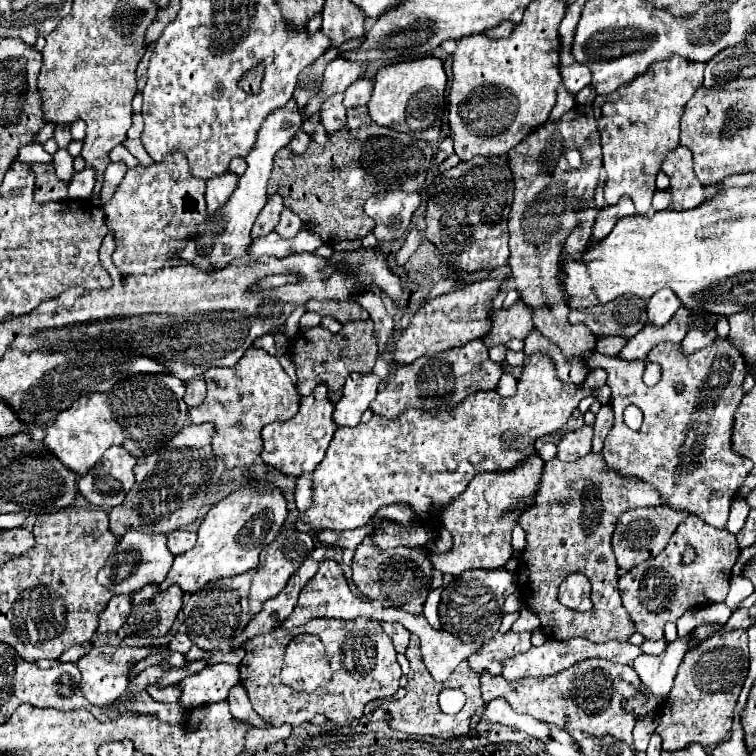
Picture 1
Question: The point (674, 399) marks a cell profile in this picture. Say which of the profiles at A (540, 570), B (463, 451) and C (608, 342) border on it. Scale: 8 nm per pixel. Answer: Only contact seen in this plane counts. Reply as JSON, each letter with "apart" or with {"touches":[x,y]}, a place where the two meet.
{"A":{"touches":[635,477]},"B":{"touches":[610,393]},"C":{"touches":[605,355]}}

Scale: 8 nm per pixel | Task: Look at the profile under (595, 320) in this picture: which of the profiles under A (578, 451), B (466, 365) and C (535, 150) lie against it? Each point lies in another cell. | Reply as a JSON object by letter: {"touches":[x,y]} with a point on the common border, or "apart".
{"A":"apart","B":"apart","C":{"touches":[580,323]}}

